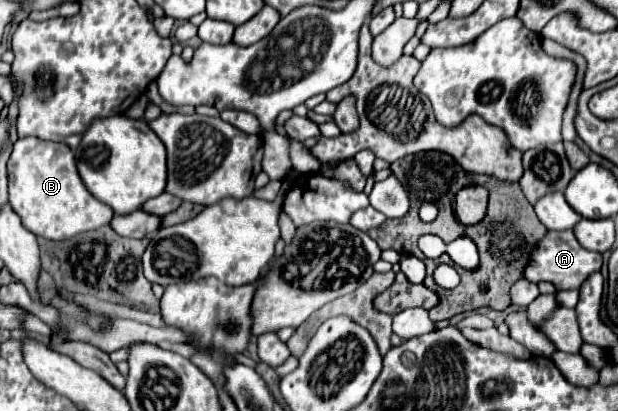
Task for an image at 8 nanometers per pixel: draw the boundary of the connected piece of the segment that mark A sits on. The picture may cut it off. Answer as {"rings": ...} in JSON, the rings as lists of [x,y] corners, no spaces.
{"rings":[[[547,230],[547,234],[535,246],[531,260],[523,270],[523,278],[535,284],[543,280],[551,282],[557,290],[579,290],[587,276],[597,270],[601,270],[601,254],[585,250],[573,236],[573,230]]]}

